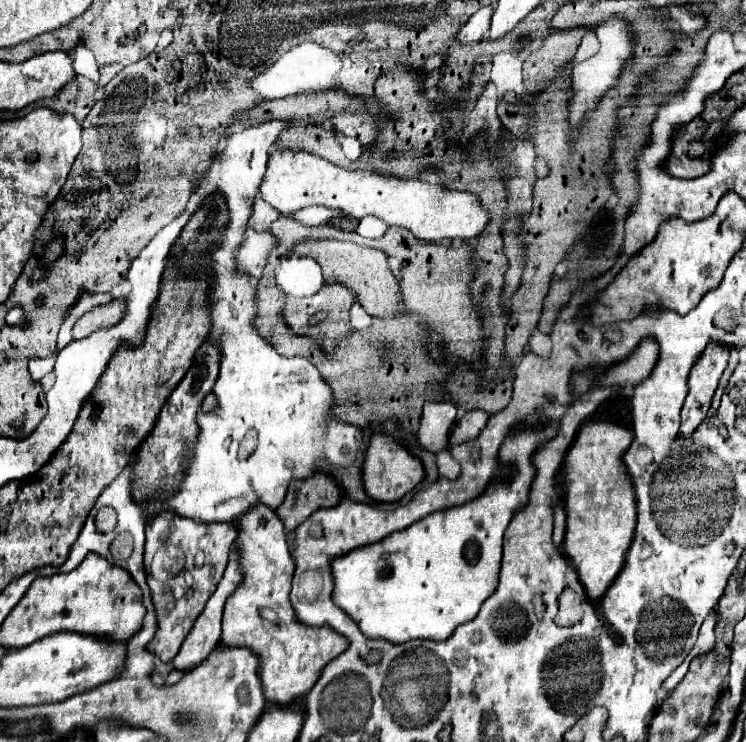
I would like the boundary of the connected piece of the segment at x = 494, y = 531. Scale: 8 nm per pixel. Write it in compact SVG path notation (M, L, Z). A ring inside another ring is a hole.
M556 422L540 424L540 428L538 424L534 426L520 424L518 428L512 428L498 452L502 474L492 478L486 490L478 498L468 500L466 504L460 506L434 512L404 530L392 532L380 542L332 558L330 562L334 580L332 602L356 622L356 626L362 630L366 638L382 638L392 644L402 644L416 638L446 640L456 626L472 620L478 614L482 602L496 590L500 560L502 560L504 530L508 528L514 514L526 506L530 486L536 476L536 466L532 462L532 456L536 454L538 446L552 440L556 432L558 432Z

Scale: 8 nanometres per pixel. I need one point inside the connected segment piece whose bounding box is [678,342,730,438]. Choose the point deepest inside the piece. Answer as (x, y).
(704, 376)

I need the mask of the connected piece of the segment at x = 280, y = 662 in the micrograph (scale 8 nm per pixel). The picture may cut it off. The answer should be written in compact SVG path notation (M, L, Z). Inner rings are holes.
M256 504L230 522L238 530L234 548L240 556L242 582L226 598L220 644L244 646L258 654L262 660L260 676L266 700L276 706L290 706L296 698L310 692L322 668L340 656L348 644L332 628L312 628L294 620L294 610L290 608L290 572L294 572L294 560L290 560L286 530L276 512L264 504ZM264 610L272 610L276 620L266 620L262 616Z

